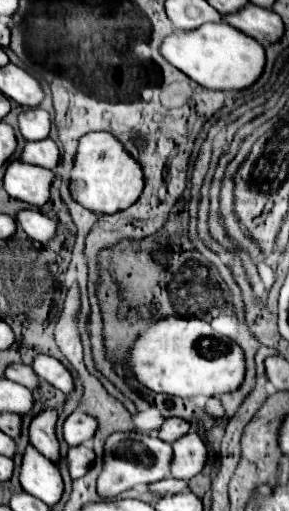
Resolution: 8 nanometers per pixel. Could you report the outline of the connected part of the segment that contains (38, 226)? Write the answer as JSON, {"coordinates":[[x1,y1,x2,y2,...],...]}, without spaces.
{"coordinates":[[38,209,18,211,16,221,30,239,40,241,40,243,50,241,54,237,54,233,56,233,56,223,52,219,48,219,44,213,40,213]]}

